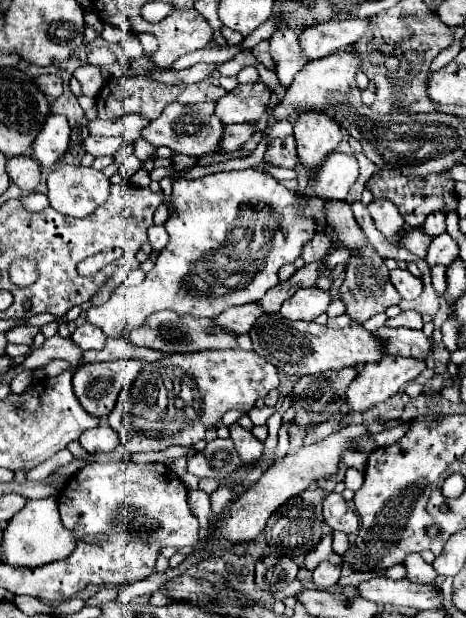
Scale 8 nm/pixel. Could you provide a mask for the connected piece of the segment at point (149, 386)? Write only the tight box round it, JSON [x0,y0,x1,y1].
[108,349,278,453]

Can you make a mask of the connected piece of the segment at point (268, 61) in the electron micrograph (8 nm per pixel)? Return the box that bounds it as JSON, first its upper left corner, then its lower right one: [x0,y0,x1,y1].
[252,39,274,71]

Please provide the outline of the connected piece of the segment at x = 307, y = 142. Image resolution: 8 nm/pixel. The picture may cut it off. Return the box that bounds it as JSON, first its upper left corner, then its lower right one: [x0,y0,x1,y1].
[294,109,342,169]

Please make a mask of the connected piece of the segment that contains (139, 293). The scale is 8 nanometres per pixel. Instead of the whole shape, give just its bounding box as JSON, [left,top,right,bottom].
[86,153,358,337]

